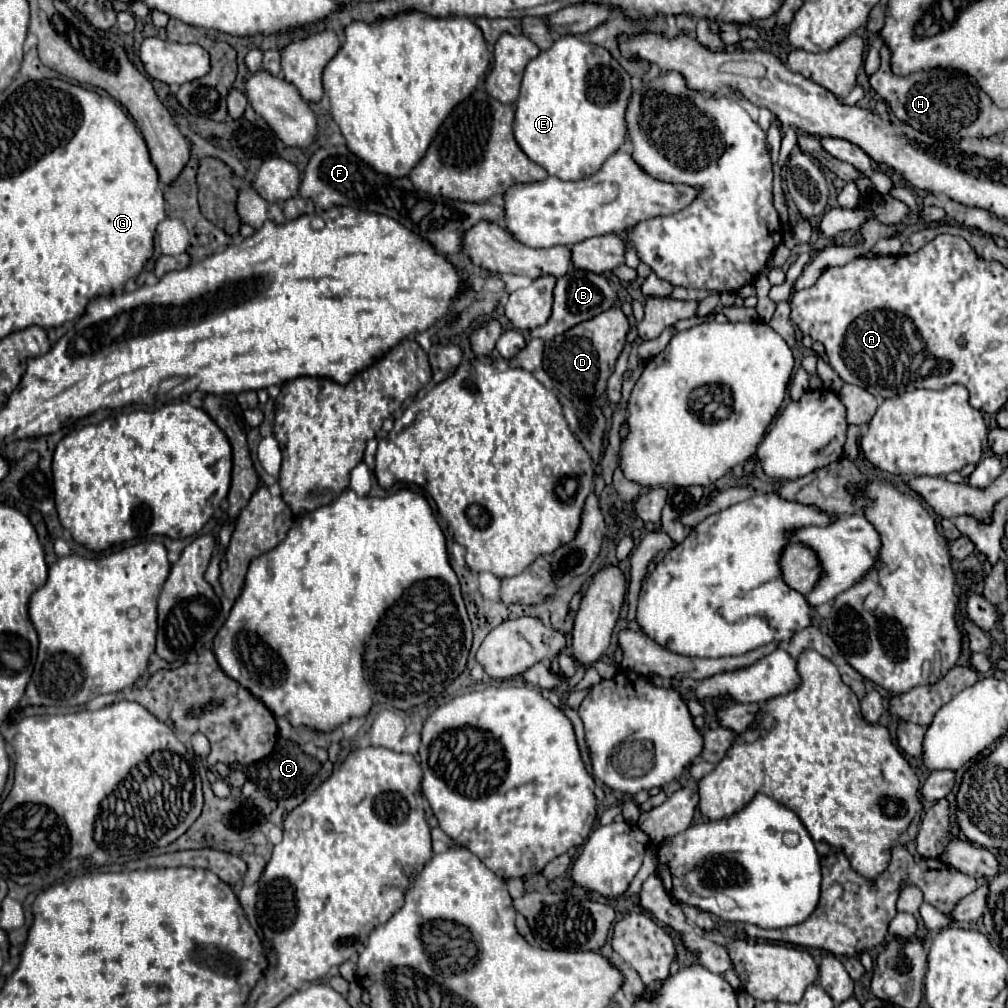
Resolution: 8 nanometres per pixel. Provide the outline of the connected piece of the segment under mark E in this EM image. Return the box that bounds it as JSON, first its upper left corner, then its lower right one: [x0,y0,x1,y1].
[514,36,632,180]

